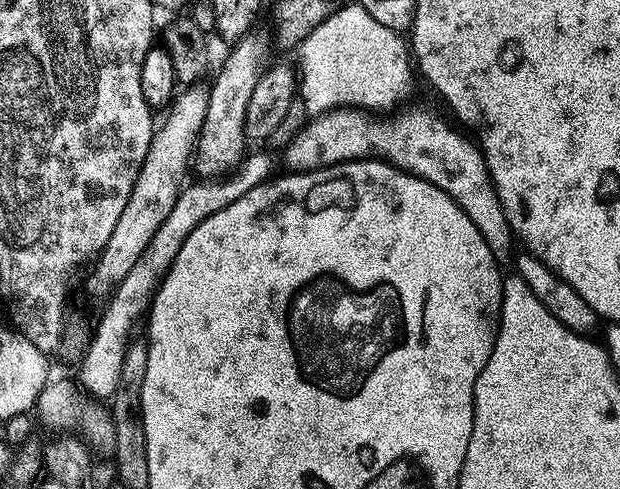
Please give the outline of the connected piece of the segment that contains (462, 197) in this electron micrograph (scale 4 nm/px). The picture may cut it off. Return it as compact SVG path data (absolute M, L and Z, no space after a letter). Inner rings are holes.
M340 107L331 109L328 113L314 116L295 135L295 139L283 150L285 161L294 173L310 173L316 169L322 169L328 165L338 165L344 161L364 161L373 158L385 161L388 165L394 165L405 173L414 173L419 179L430 181L435 187L439 187L465 212L467 219L479 227L483 239L491 247L491 255L499 263L512 262L515 257L513 245L515 238L513 228L507 223L507 215L503 211L503 203L499 203L499 195L493 186L491 175L487 171L485 156L481 154L480 148L472 140L464 137L464 132L456 133L441 117L436 117L429 109L405 109L386 121L376 121L372 112L360 107Z

